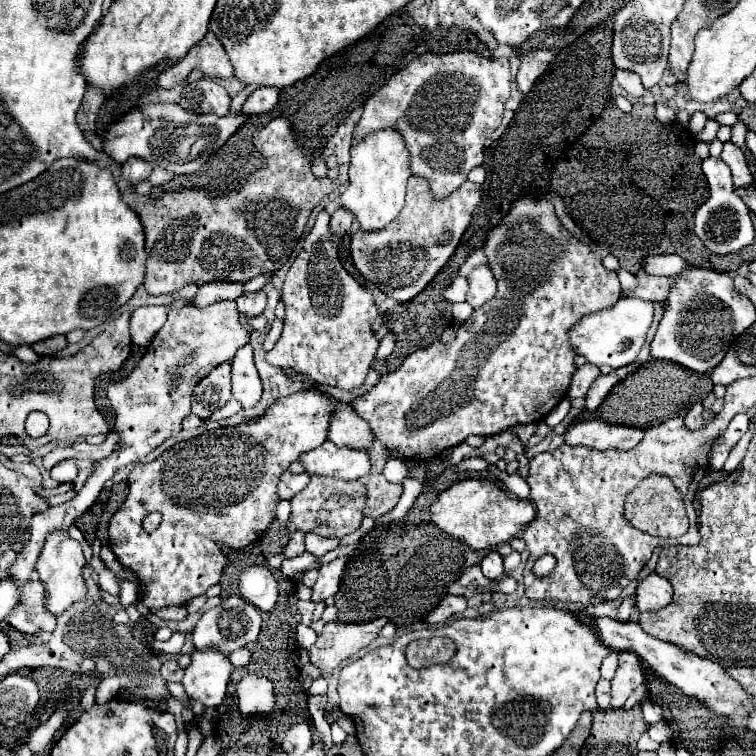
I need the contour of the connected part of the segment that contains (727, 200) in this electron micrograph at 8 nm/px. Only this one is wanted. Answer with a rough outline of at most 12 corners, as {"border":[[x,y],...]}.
{"border":[[704,158],[710,198],[696,212],[696,236],[714,254],[754,240],[748,206],[730,168]]}

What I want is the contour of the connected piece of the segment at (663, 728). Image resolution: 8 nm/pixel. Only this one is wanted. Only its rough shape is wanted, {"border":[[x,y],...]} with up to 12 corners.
{"border":[[664,720],[649,726],[647,733],[659,744],[669,742],[672,729]]}

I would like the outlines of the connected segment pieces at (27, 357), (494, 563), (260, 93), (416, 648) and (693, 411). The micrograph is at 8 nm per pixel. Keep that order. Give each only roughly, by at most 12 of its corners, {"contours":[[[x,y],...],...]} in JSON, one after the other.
{"contours":[[[14,346],[12,354],[26,364],[38,360],[30,346]],[[490,552],[480,568],[486,578],[498,580],[502,576],[502,556]],[[258,88],[244,102],[244,112],[270,112],[280,98],[280,90]],[[450,638],[414,640],[406,646],[412,668],[446,664],[456,644]],[[694,404],[684,416],[690,430],[702,426],[702,404]]]}

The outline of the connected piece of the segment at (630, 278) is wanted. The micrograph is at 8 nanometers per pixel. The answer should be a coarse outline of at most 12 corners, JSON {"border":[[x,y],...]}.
{"border":[[618,270],[622,290],[630,294],[636,288],[636,276]]}

